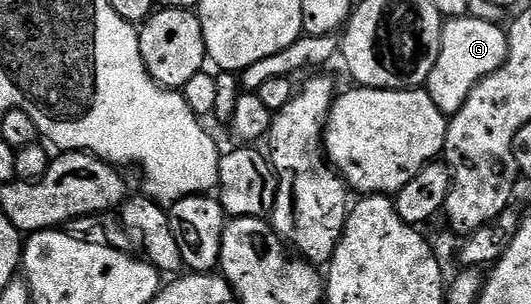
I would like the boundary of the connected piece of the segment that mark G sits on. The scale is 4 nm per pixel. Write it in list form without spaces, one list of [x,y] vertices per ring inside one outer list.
[[[463,17],[448,19],[441,28],[441,51],[439,60],[435,60],[435,68],[431,68],[431,76],[427,83],[427,89],[431,100],[442,110],[446,116],[452,116],[463,108],[467,96],[487,76],[491,76],[507,60],[509,55],[509,35],[504,25],[479,20],[478,18]]]

